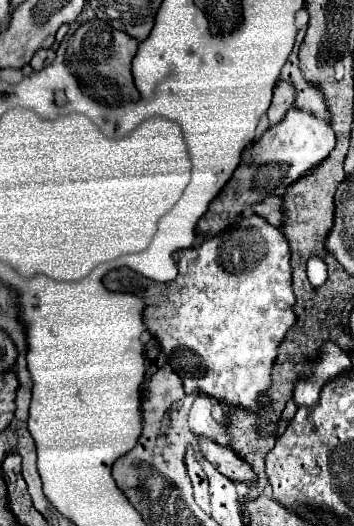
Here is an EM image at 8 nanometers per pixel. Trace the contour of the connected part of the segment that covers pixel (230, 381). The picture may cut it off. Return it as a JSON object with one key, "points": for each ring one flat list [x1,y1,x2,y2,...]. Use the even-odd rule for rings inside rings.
{"points":[[259,215,241,217,237,225,223,229,223,233,205,239,203,243,175,253,179,267,177,277,167,283,149,283,139,277,135,295,145,303,143,323,147,331,159,341,173,371,181,377,185,393,199,389,205,395,223,399,229,405,245,405,257,411,259,395,271,385,271,365,277,355,277,343,295,323,295,295,291,291,291,253,285,237,277,227,269,225]]}

